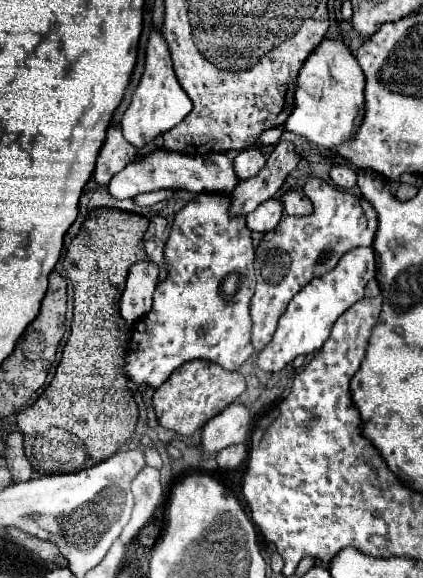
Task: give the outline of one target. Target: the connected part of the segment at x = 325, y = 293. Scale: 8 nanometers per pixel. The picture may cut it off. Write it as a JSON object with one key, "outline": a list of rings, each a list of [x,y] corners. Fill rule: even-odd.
{"outline":[[[359,247],[359,249],[351,249],[351,253],[345,253],[339,259],[339,265],[331,269],[331,273],[325,273],[323,277],[309,281],[287,305],[287,311],[279,319],[279,327],[271,343],[257,355],[257,367],[263,371],[281,371],[297,355],[317,353],[327,341],[337,317],[345,313],[353,303],[363,299],[365,285],[369,279],[375,277],[375,269],[377,263],[373,249]]]}

